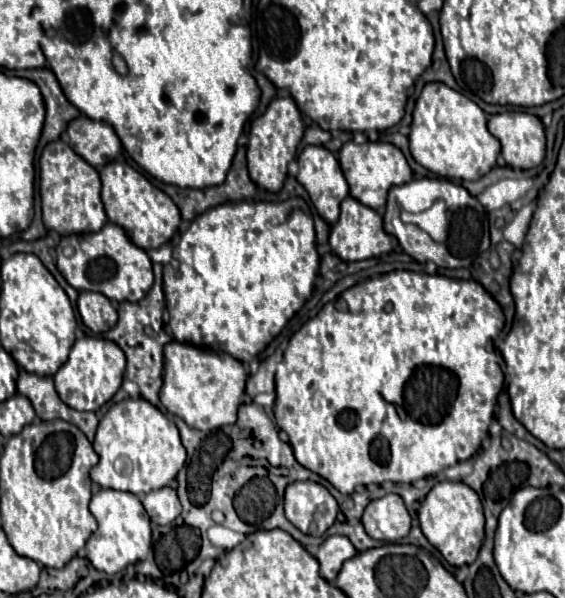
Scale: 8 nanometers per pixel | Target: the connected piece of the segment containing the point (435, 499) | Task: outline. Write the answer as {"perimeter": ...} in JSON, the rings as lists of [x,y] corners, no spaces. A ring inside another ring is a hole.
{"perimeter":[[[456,481],[438,483],[422,501],[418,509],[418,519],[426,539],[442,553],[442,557],[450,565],[462,567],[474,563],[480,545],[484,541],[484,513],[482,513],[482,503],[474,489],[466,487],[466,483],[456,483]]]}

